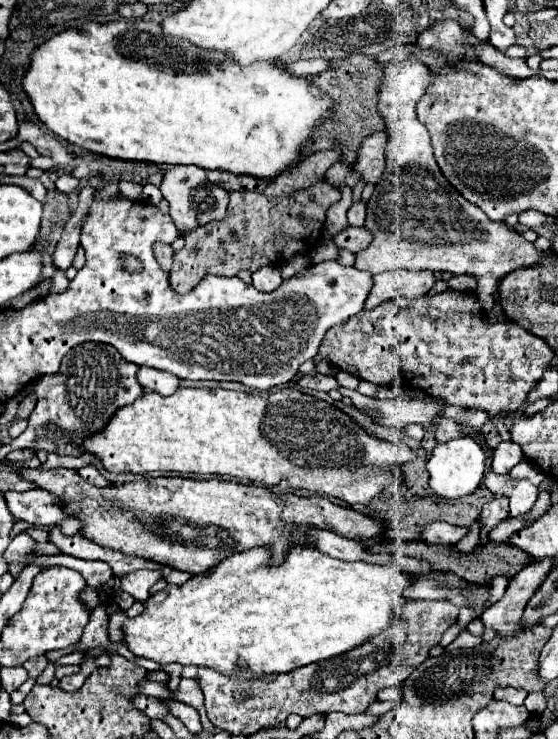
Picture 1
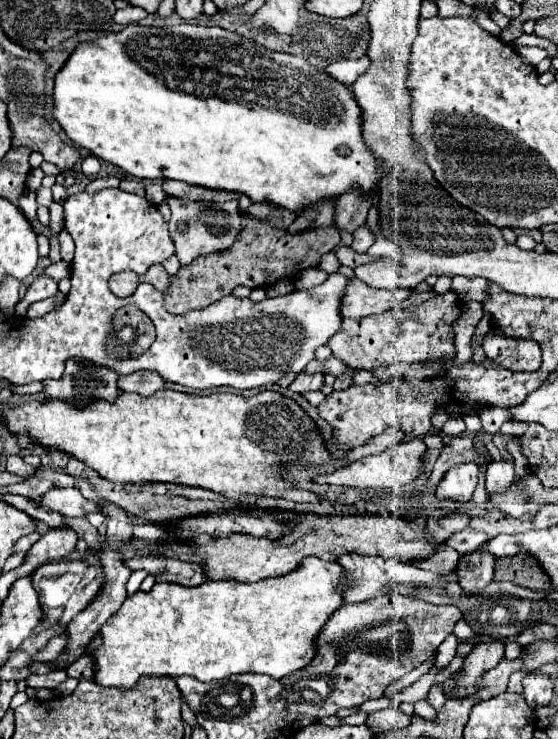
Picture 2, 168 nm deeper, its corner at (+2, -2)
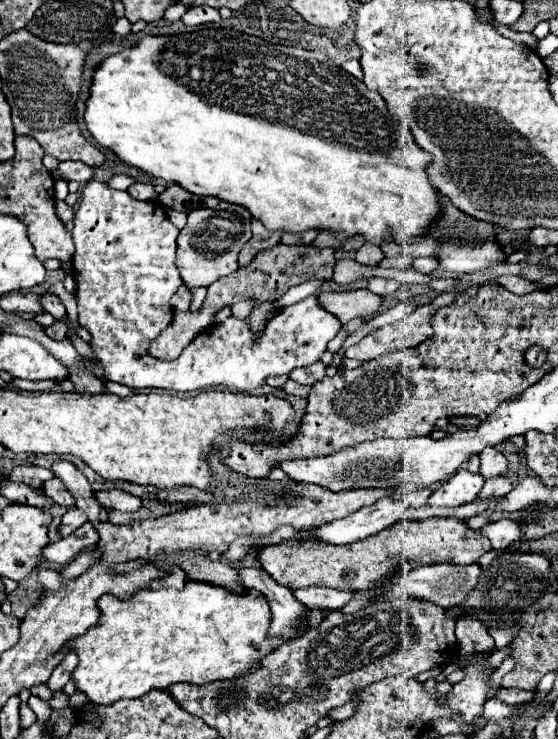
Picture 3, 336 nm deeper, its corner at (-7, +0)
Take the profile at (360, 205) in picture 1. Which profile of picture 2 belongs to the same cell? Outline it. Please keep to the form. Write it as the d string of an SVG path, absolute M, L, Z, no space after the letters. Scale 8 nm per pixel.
M362 226L362 228L356 230L356 234L354 234L352 250L356 250L356 252L366 252L366 250L372 246L372 242L374 242L374 236L370 234L368 226Z

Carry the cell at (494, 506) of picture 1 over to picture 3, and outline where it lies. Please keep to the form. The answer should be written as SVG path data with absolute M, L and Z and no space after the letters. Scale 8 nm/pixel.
M475 616L465 618L465 620L457 620L457 628L455 628L455 636L457 636L457 646L461 654L487 654L493 652L493 638L489 636L485 624L481 624L481 620L477 620Z

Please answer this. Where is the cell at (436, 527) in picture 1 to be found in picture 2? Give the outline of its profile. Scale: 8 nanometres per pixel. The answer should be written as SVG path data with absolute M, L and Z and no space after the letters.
M466 528L466 530L462 530L462 532L456 532L456 534L452 534L448 540L446 540L446 544L450 546L450 548L454 548L458 554L470 554L470 552L474 552L474 550L478 550L484 542L488 542L490 540L490 536L486 534L486 532L480 532L480 530L472 530L472 528Z

